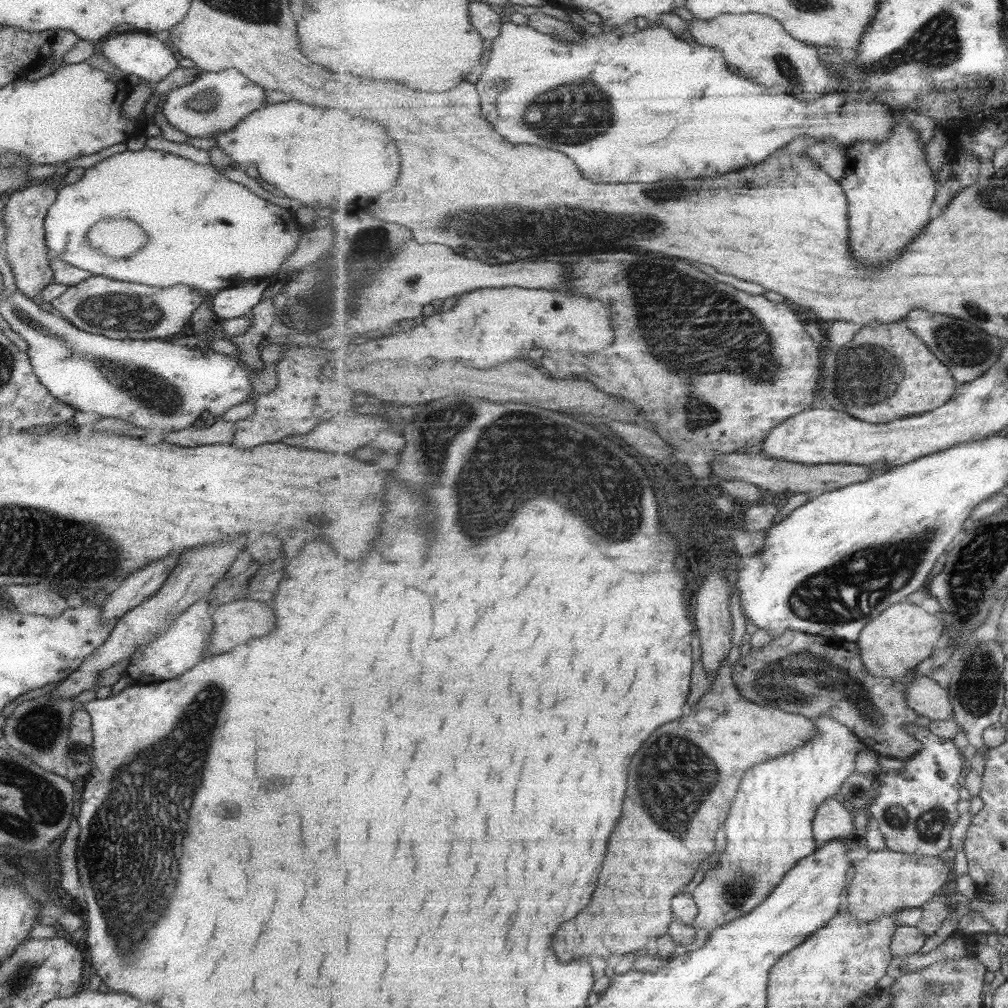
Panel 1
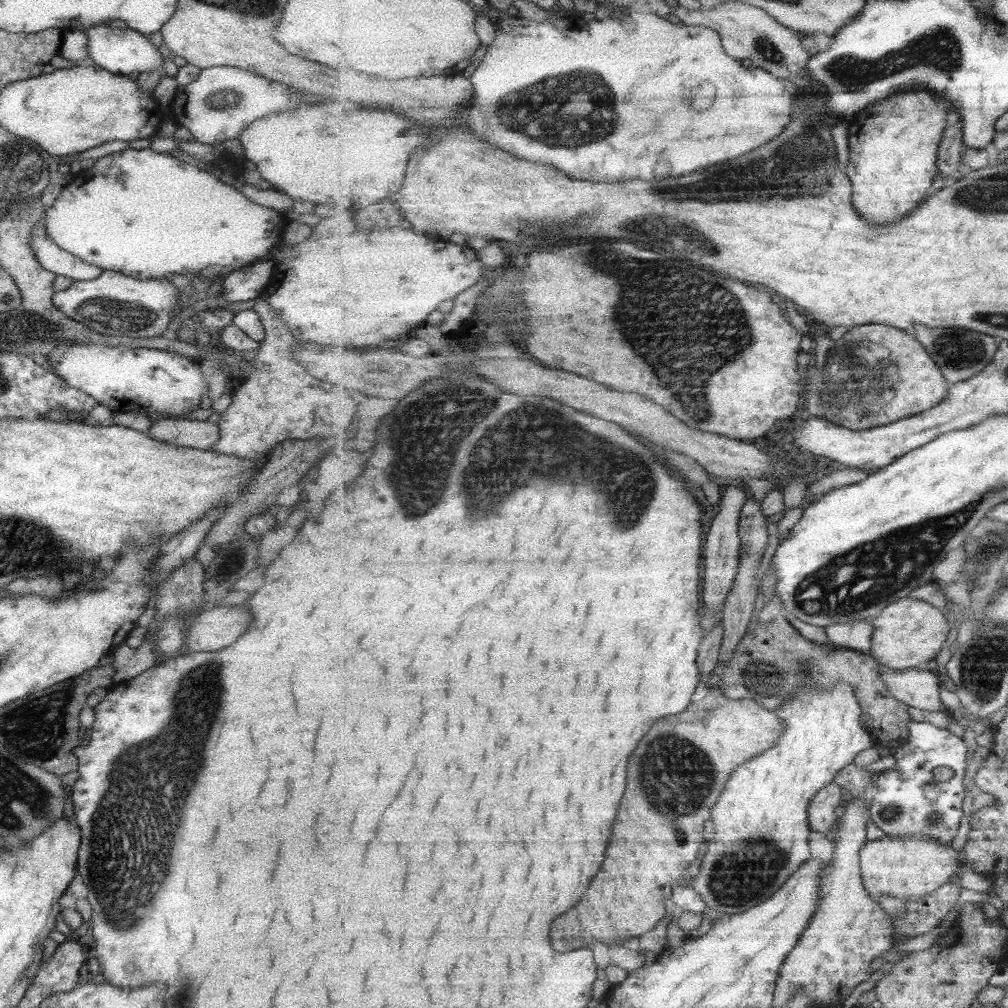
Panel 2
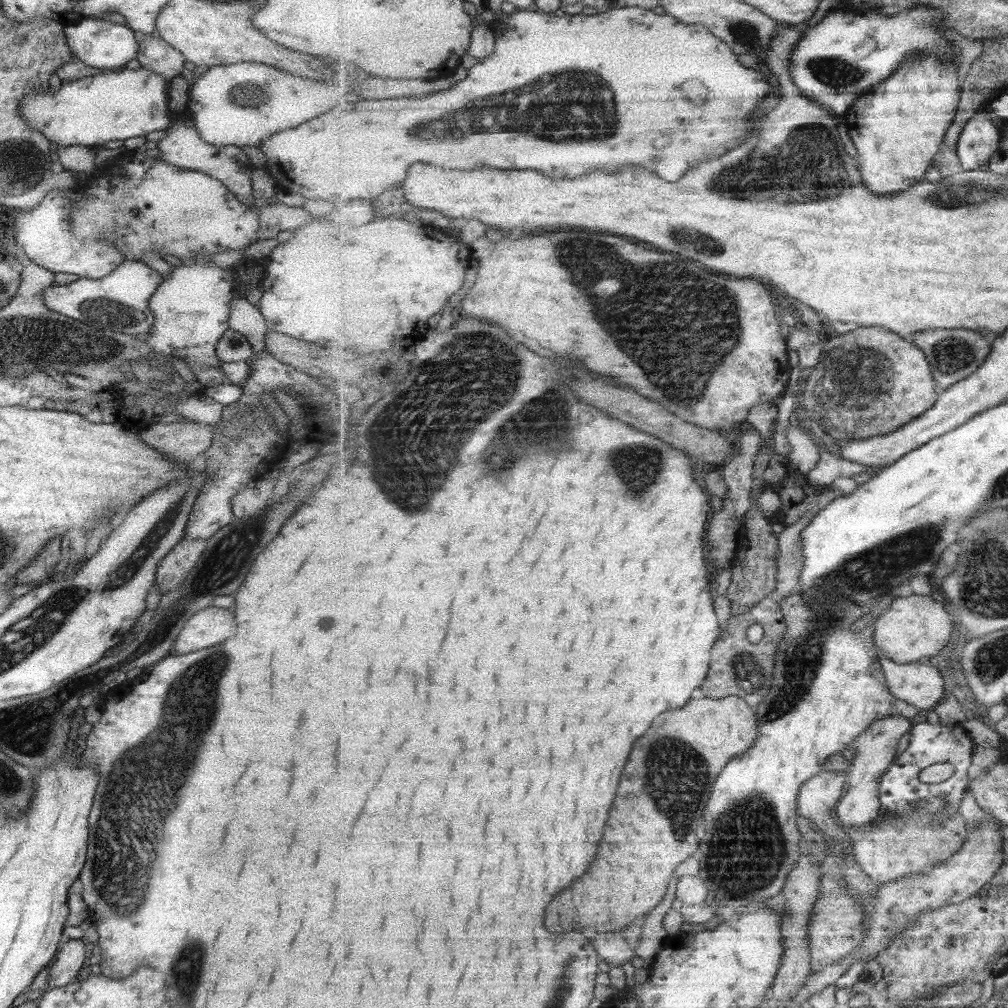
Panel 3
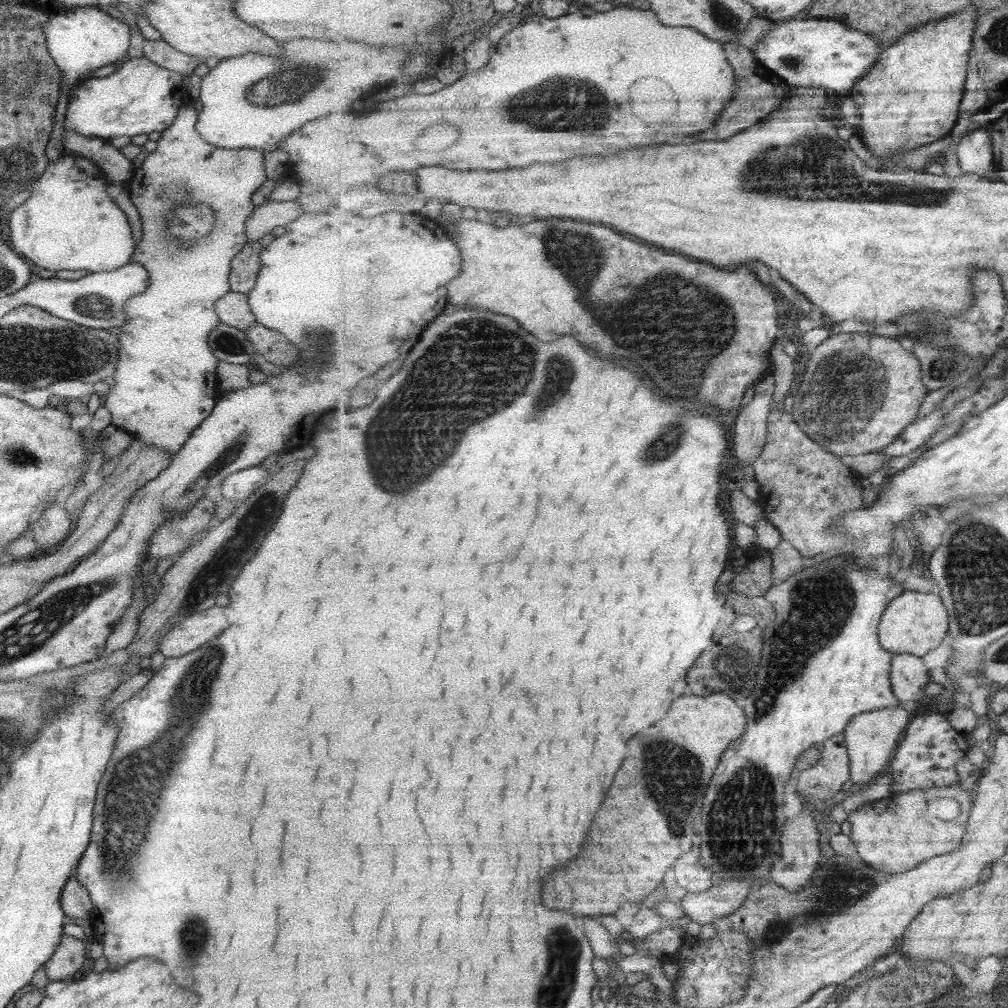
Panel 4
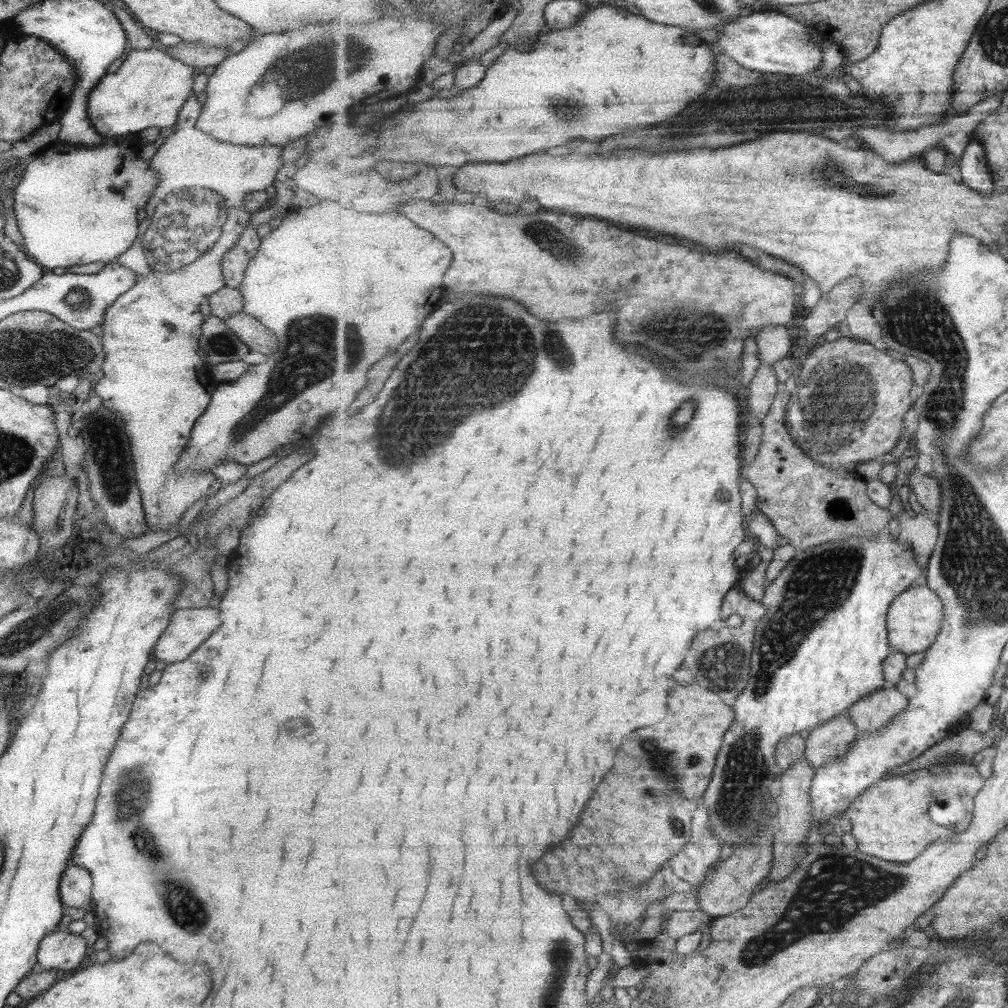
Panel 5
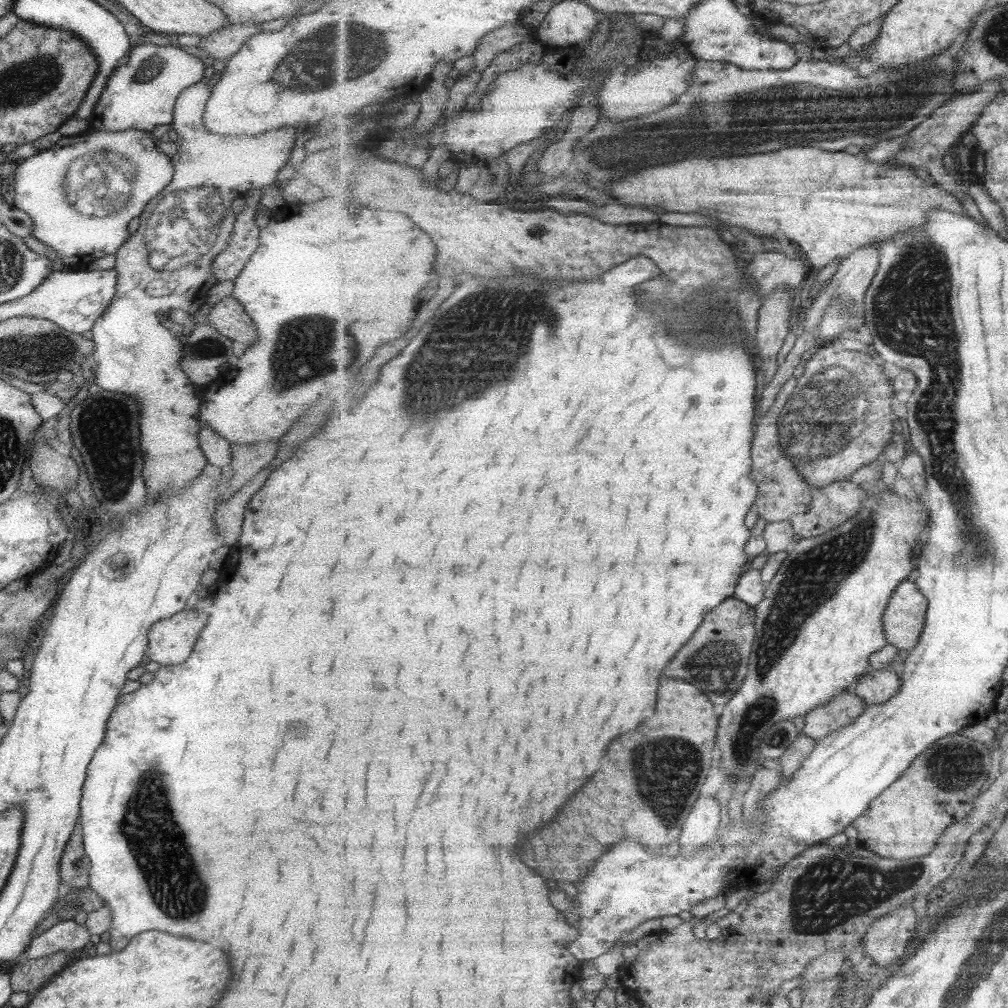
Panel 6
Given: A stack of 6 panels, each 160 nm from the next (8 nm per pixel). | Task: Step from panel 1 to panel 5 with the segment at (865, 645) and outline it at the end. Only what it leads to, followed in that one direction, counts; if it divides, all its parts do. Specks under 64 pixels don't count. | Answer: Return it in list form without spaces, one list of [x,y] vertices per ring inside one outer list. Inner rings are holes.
[[[926,585],[912,586],[900,594],[888,612],[888,635],[893,650],[903,653],[926,652],[938,639],[944,618],[942,598]]]

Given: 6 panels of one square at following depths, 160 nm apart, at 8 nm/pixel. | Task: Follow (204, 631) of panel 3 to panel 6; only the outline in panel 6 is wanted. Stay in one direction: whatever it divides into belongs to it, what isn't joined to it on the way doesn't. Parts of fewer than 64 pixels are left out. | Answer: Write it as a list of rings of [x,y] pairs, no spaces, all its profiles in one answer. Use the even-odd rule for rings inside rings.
[[[183,609],[153,623],[146,636],[145,661],[158,662],[163,666],[185,662],[207,618],[205,610]]]

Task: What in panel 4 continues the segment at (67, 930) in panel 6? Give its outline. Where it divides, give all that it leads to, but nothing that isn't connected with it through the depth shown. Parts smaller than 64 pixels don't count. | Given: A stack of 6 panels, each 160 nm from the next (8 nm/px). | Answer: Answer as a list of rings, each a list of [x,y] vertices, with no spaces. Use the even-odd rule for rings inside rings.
[[[62,935],[59,946],[45,962],[44,972],[49,981],[63,981],[72,977],[85,960],[85,940]]]

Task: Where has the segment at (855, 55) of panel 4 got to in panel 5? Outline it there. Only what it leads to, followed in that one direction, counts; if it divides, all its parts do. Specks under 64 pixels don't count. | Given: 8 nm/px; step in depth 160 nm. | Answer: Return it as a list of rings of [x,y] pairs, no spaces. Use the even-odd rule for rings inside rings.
[[[755,12],[727,21],[718,29],[715,43],[710,45],[715,52],[728,54],[741,66],[761,73],[805,76],[819,72],[823,64],[822,38],[817,28],[809,28],[797,19],[777,12]]]

